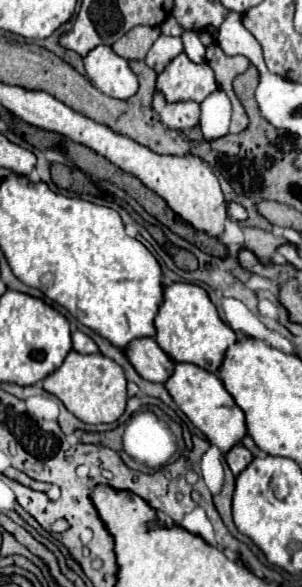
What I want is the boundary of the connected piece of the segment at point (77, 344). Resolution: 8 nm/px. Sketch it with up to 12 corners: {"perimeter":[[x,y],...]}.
{"perimeter":[[80,330],[72,332],[74,350],[96,354],[98,346]]}

